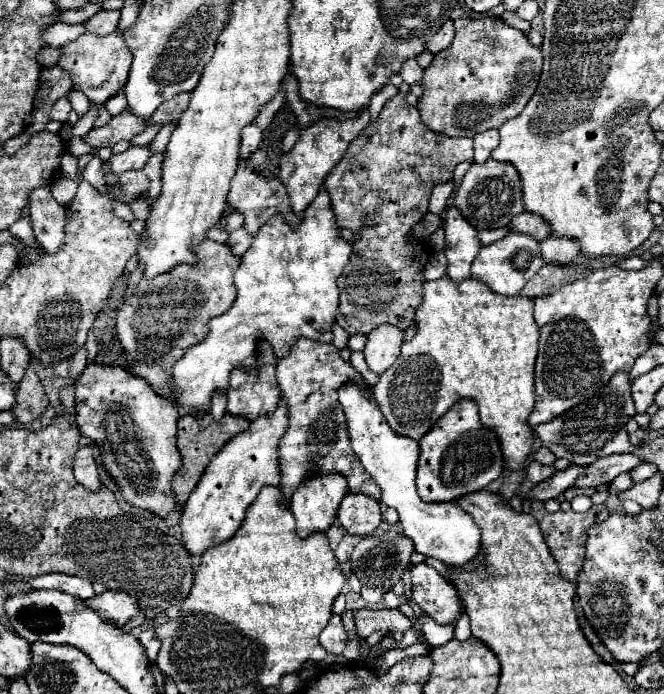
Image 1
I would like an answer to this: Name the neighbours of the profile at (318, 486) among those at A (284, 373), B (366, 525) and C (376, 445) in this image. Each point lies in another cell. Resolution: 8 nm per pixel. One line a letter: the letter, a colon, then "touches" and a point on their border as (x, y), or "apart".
A: touches (319, 473)
B: touches (339, 504)
C: apart

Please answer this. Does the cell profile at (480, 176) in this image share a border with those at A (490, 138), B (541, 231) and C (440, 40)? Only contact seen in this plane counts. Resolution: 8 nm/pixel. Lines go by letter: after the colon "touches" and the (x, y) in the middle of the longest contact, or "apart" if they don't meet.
A: touches (483, 162)
B: touches (515, 216)
C: apart

